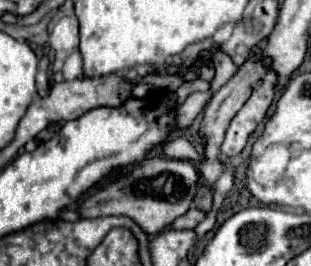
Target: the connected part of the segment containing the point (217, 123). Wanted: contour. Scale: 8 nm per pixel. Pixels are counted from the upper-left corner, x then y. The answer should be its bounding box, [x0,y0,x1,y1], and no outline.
[194,44,268,210]

